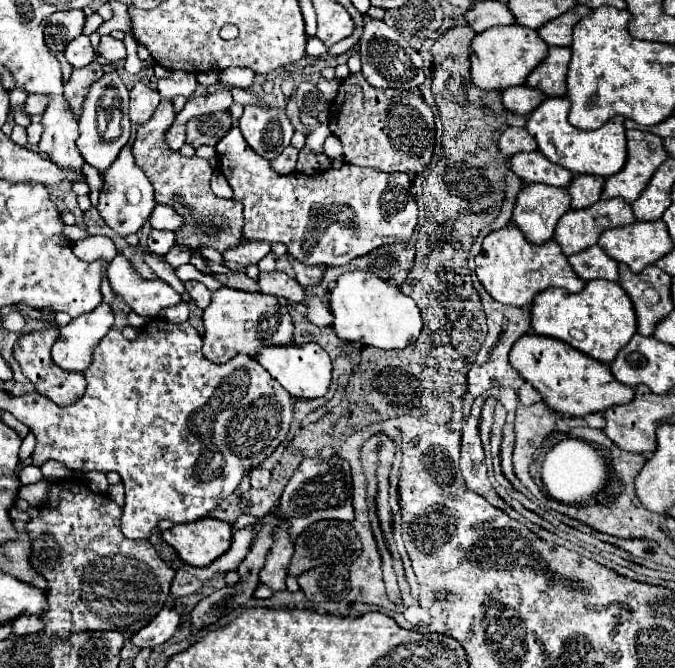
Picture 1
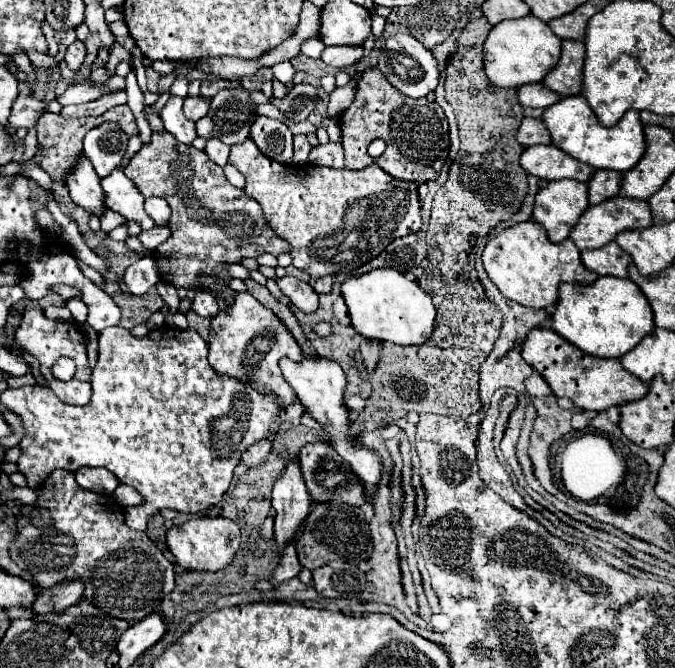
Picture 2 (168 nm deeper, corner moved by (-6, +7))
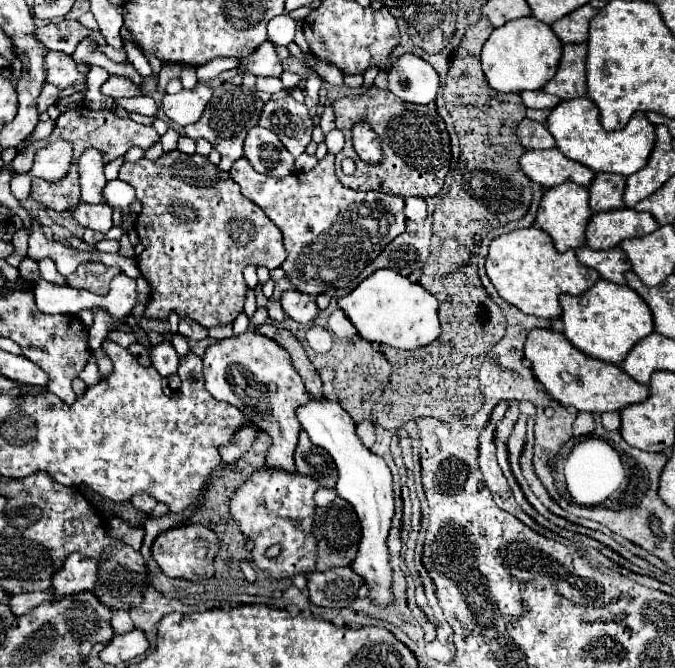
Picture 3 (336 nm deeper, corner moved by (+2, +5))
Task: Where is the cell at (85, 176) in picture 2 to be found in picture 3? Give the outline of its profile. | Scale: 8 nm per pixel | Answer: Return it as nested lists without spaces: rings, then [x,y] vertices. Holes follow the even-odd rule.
[[[79,202],[73,210],[71,210],[73,218],[85,226],[91,228],[95,232],[107,232],[113,222],[111,222],[111,206],[109,204],[89,204],[89,202]]]

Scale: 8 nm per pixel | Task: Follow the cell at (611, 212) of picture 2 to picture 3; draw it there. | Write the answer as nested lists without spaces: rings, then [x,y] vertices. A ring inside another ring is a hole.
[[[633,208],[597,212],[591,216],[585,228],[585,246],[593,250],[615,248],[625,238],[645,236],[657,230],[659,224],[647,212],[637,212]]]

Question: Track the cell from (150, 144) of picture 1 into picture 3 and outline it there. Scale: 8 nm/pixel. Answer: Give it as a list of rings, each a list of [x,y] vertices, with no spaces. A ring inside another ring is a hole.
[[[171,150],[157,160],[125,162],[119,170],[119,180],[131,184],[137,190],[137,198],[143,202],[143,210],[137,218],[137,234],[145,250],[141,252],[137,266],[151,286],[151,300],[145,310],[147,318],[167,318],[169,312],[175,310],[179,316],[189,316],[205,328],[229,324],[243,308],[243,268],[253,264],[273,270],[287,258],[281,230],[255,202],[241,194],[237,182],[227,174],[221,174],[205,156],[189,156]]]

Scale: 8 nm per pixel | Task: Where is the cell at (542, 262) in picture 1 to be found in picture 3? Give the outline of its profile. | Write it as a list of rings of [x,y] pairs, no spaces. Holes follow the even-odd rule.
[[[537,226],[521,228],[495,238],[489,246],[485,272],[505,302],[513,304],[525,314],[531,314],[537,318],[549,318],[549,320],[561,314],[559,294],[565,294],[565,292],[581,294],[589,286],[593,286],[593,282],[599,280],[597,270],[581,266],[577,262],[575,250],[557,252],[553,248],[549,234],[545,234]]]

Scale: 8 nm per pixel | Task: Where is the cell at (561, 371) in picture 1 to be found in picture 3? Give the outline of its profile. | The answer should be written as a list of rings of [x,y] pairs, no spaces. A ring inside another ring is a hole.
[[[531,330],[525,342],[525,358],[531,362],[531,370],[535,378],[545,386],[545,390],[563,406],[575,406],[583,412],[603,414],[621,410],[629,404],[643,402],[649,396],[649,388],[645,384],[635,382],[629,374],[625,374],[619,366],[585,356],[571,342],[553,330]]]

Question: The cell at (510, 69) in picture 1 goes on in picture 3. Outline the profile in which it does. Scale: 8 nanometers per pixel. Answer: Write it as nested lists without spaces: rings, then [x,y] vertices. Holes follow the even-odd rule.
[[[533,16],[509,20],[495,28],[481,50],[481,66],[489,86],[497,92],[523,92],[543,88],[557,70],[561,58],[561,40],[553,30]]]

